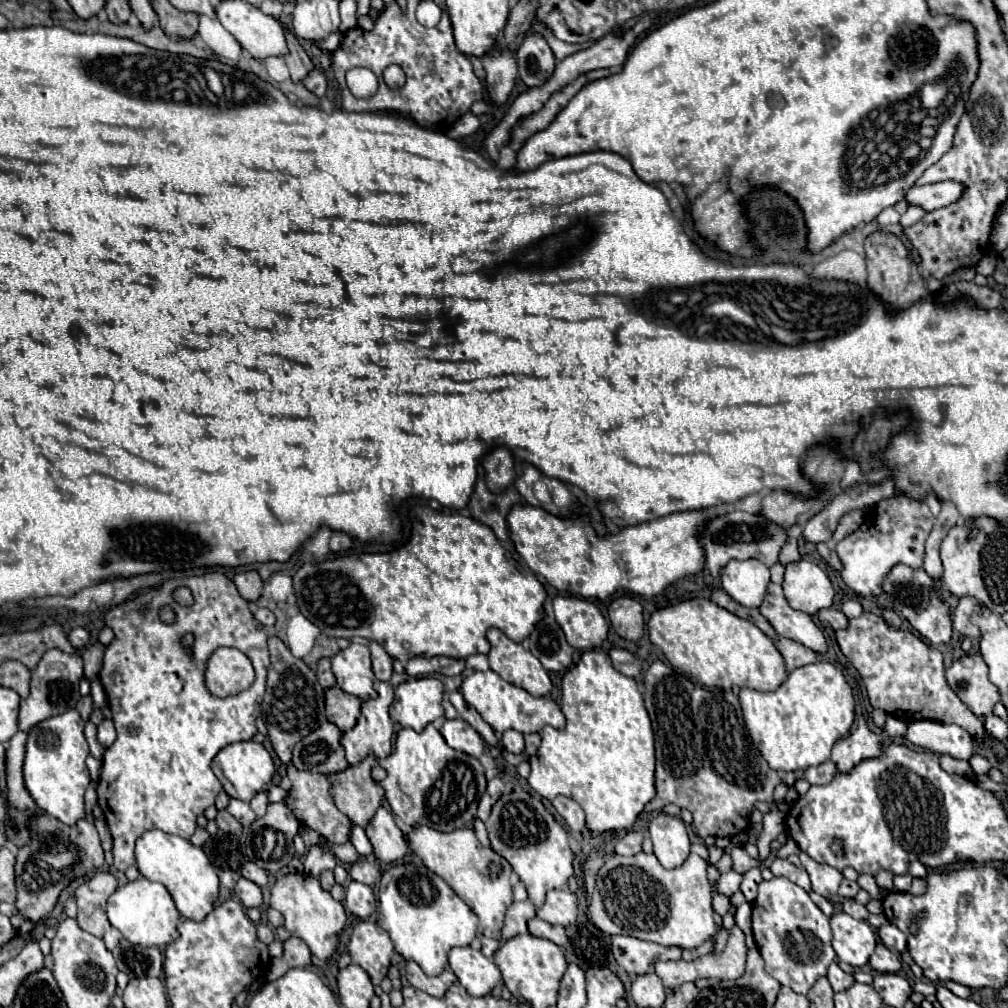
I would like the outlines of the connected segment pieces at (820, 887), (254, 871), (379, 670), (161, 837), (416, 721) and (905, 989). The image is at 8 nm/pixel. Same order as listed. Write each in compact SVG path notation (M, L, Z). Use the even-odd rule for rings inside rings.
M800 853L800 861L802 867L808 871L810 881L812 881L812 891L826 897L826 899L834 899L842 881L842 873L830 865L822 865L816 863L810 855Z
M244 863L240 869L242 877L246 877L246 879L250 879L250 881L254 881L258 887L264 887L266 883L268 883L268 873L262 869L262 867L258 867L256 863Z
M370 641L368 649L372 653L372 667L374 667L376 679L388 681L392 675L392 657L376 641Z
M152 829L146 831L142 837L138 837L134 855L140 875L150 881L162 883L172 895L176 909L180 911L182 917L200 921L204 919L204 915L208 915L208 911L212 911L214 901L218 897L218 875L200 847L192 845L188 839Z
M436 677L404 681L396 687L390 717L402 727L410 727L420 733L428 723L444 715L442 693L444 685Z
M878 973L874 977L874 989L884 999L884 1005L890 1007L902 1007L912 993L908 981L896 973Z

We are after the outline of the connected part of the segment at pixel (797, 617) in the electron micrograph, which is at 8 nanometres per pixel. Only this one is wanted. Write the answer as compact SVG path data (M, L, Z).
M770 583L766 591L766 599L760 605L760 613L772 623L772 627L778 631L778 635L796 641L816 653L826 653L828 643L822 635L822 631L816 627L810 615L794 611L788 601L784 599L782 587Z

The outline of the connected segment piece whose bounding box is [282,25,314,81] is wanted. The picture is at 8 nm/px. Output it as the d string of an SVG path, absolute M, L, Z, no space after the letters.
M282 25L282 27L284 27L284 33L286 33L286 43L288 43L288 55L284 55L284 61L286 61L288 69L290 69L292 81L302 81L308 75L308 71L312 71L314 63L306 55L306 51L298 43L298 39L286 29L286 25Z

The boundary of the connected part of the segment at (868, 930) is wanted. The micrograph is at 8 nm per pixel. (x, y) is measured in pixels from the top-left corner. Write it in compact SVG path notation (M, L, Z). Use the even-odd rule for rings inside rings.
M836 913L832 915L832 933L832 945L840 961L852 967L862 967L868 963L876 947L876 933L868 921L852 919L848 913Z

